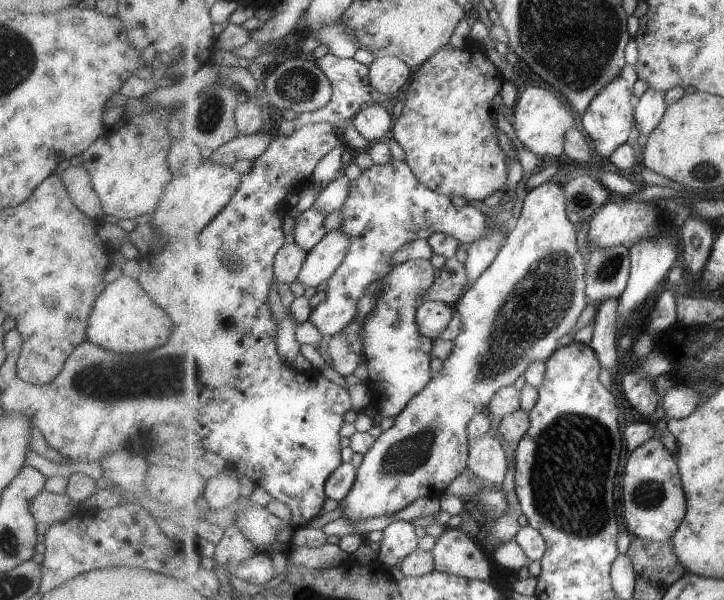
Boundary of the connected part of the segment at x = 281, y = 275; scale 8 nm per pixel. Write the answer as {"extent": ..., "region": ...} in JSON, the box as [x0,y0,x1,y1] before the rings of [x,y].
{"extent":[275,241,307,284],"region":[[[297,241],[287,242],[275,256],[275,276],[279,283],[290,284],[298,280],[299,273],[307,260],[307,250]]]}

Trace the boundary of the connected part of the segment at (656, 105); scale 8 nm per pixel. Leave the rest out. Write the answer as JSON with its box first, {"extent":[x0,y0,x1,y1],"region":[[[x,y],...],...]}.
{"extent":[635,90,667,140],"region":[[[649,90],[635,103],[635,128],[644,140],[661,124],[661,119],[667,110],[666,92]]]}

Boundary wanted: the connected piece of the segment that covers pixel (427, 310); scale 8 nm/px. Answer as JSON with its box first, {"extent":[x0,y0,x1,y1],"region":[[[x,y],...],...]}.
{"extent":[417,300,455,339],"region":[[[437,300],[424,301],[417,310],[417,326],[423,336],[435,339],[445,332],[455,314],[448,305]]]}

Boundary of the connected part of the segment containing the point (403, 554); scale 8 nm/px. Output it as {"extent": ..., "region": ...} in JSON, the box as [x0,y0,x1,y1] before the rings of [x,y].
{"extent":[378,520,420,566],"region":[[[395,520],[382,533],[378,557],[386,566],[400,565],[419,547],[420,536],[415,532],[413,521]]]}

